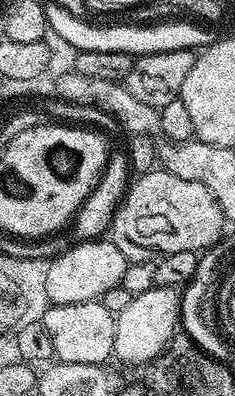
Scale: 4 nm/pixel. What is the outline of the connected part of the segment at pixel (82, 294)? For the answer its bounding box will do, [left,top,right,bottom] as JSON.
[43,239,130,304]

